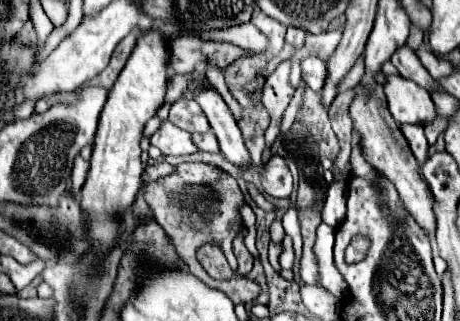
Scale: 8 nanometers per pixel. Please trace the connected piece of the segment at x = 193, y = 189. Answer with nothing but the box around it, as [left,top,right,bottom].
[141,163,261,305]

